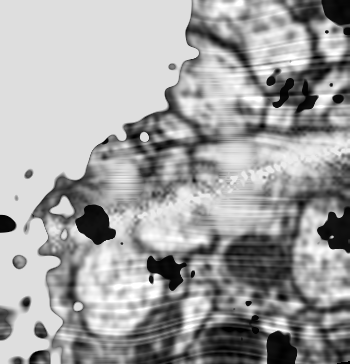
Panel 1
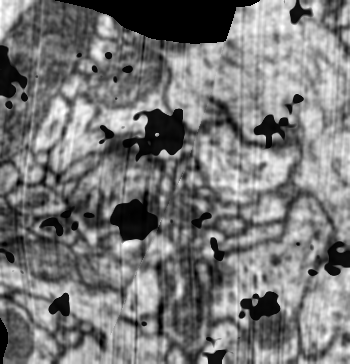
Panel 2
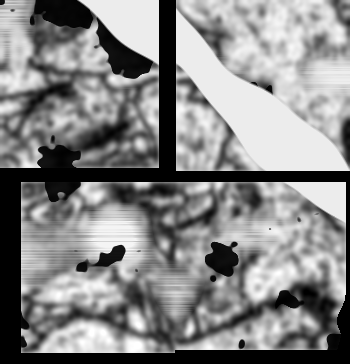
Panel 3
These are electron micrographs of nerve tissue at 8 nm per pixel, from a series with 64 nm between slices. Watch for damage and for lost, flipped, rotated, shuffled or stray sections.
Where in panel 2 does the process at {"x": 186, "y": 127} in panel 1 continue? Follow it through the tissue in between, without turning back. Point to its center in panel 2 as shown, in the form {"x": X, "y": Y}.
{"x": 195, "y": 180}

